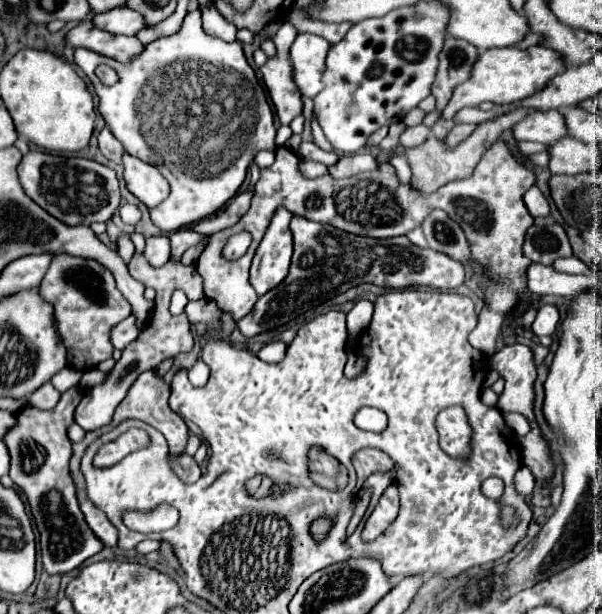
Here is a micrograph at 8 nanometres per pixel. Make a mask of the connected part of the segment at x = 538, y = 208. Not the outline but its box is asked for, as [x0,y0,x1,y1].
[524,185,550,217]

